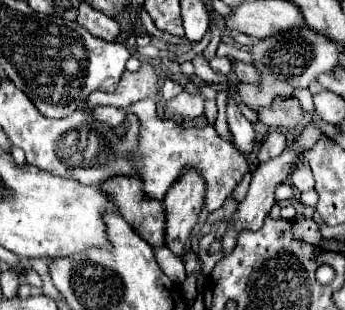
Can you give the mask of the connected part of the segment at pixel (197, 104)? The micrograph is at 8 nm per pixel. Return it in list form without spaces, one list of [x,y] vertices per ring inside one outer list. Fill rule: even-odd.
[[[177,95],[173,101],[169,101],[165,113],[159,109],[159,115],[163,117],[175,117],[177,123],[181,123],[183,117],[199,117],[203,115],[203,97],[193,95]]]

